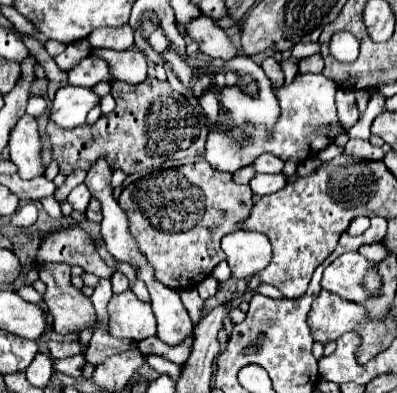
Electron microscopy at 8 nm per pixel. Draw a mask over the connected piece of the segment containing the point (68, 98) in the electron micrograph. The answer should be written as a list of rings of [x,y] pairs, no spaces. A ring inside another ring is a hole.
[[[65,85],[57,91],[49,119],[63,129],[71,129],[85,123],[87,113],[99,105],[99,95],[87,87]]]

